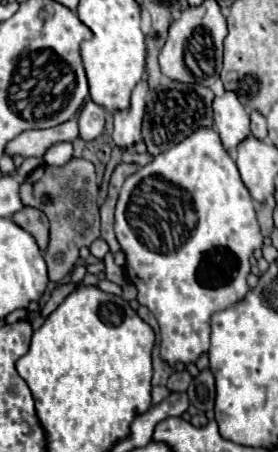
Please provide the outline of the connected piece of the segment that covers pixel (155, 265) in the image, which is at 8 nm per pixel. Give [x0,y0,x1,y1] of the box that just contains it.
[114,127,262,365]

